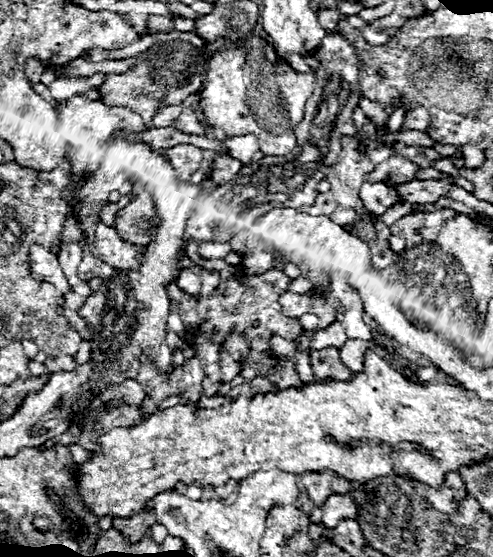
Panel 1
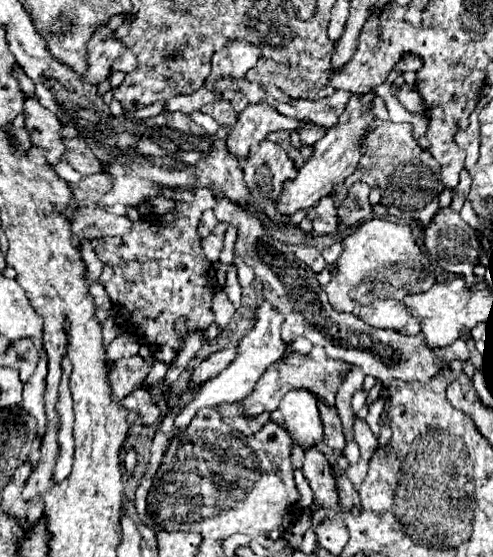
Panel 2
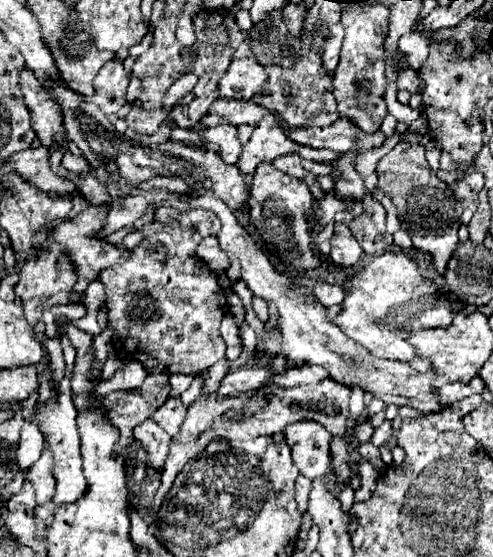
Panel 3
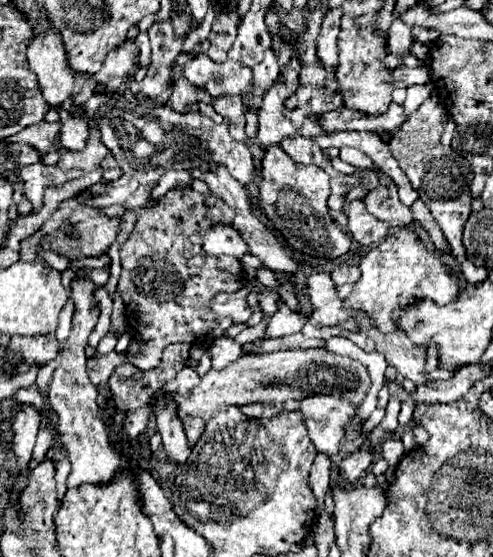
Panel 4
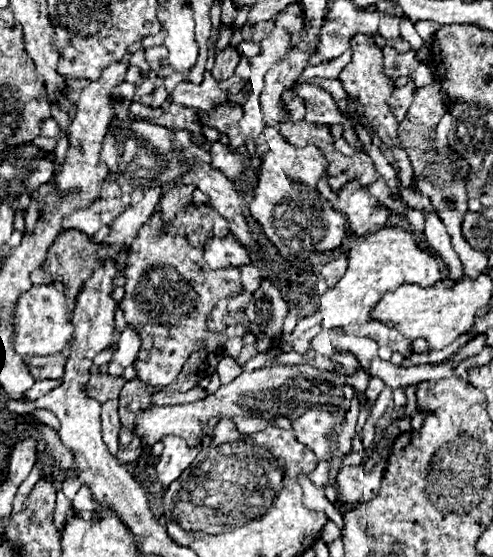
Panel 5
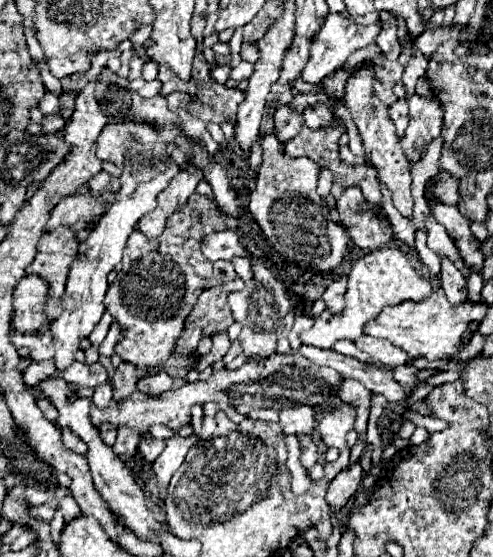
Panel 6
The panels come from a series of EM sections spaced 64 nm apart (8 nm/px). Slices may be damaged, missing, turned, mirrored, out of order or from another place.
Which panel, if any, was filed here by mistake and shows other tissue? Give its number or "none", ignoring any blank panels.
none

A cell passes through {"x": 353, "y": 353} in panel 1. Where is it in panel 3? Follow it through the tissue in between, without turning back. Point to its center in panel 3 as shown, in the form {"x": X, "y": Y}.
{"x": 154, "y": 439}

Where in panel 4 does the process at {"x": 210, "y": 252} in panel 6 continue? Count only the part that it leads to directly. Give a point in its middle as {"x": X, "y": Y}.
{"x": 222, "y": 240}

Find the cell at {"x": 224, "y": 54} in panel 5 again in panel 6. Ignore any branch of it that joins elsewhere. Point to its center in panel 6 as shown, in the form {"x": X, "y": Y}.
{"x": 222, "y": 51}

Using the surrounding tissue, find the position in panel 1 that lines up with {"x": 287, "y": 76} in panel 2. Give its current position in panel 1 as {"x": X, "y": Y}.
{"x": 51, "y": 211}

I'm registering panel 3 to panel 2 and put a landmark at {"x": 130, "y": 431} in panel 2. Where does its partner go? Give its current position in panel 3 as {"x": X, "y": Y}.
{"x": 142, "y": 452}

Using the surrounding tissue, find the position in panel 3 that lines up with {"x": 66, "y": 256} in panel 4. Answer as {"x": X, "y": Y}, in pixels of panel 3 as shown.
{"x": 48, "y": 293}

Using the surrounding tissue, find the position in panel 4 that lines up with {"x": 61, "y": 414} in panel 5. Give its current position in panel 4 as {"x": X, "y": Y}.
{"x": 55, "y": 399}

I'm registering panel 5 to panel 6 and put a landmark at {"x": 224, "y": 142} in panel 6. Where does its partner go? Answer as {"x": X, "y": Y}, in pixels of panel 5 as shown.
{"x": 222, "y": 154}

